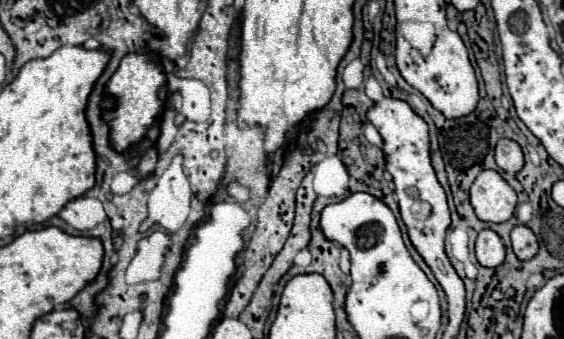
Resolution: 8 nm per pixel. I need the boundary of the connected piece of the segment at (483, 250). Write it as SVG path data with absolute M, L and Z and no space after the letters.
M484 229L478 233L476 259L482 267L498 267L504 261L504 245L494 231Z

